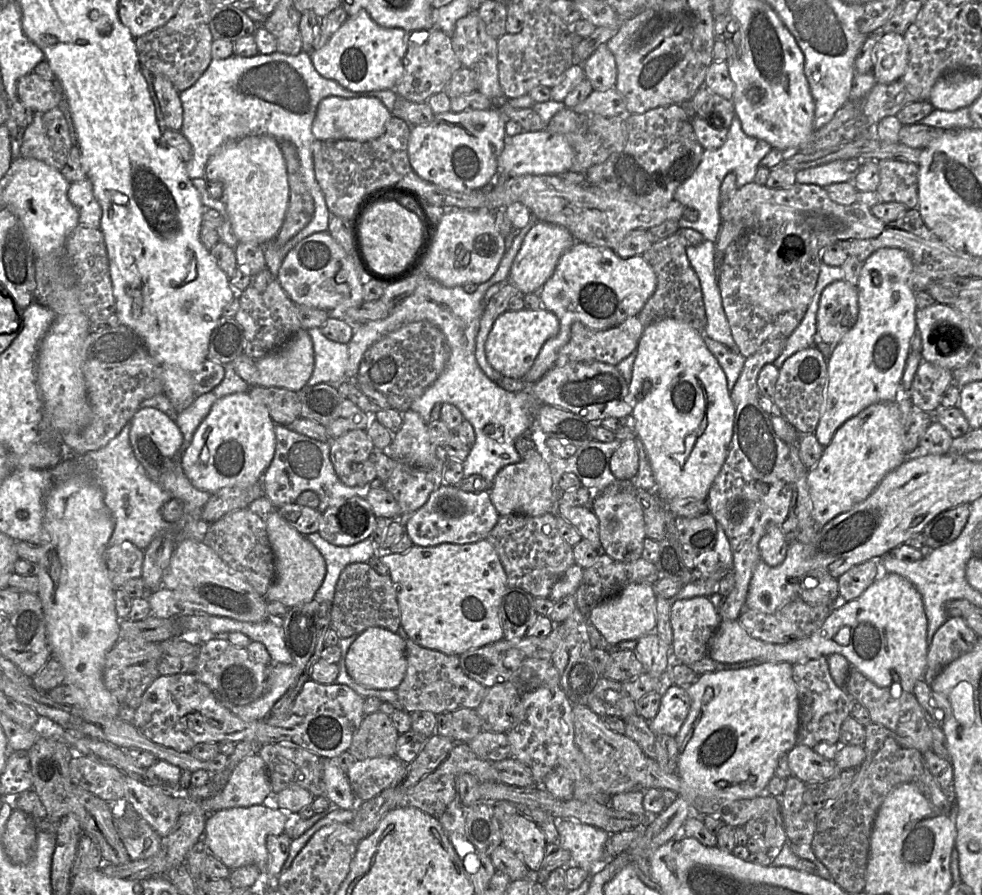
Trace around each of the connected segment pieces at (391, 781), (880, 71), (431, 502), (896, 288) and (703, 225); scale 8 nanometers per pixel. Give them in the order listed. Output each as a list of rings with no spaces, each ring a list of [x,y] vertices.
[[[395,756],[355,761],[346,772],[357,801],[367,801],[397,784],[405,775],[407,764]]]
[[[884,33],[873,50],[872,72],[878,83],[890,84],[901,79],[909,61],[909,47],[903,35]]]
[[[443,483],[427,501],[409,517],[405,517],[405,531],[414,545],[435,546],[441,543],[465,544],[486,539],[496,525],[499,513],[486,490],[466,492],[456,485]]]
[[[881,248],[862,266],[858,283],[859,313],[855,325],[834,346],[828,358],[823,410],[814,431],[819,443],[830,444],[837,429],[868,406],[894,402],[901,387],[910,340],[916,327],[916,296],[909,286],[910,255],[899,248]]]
[[[734,115],[725,143],[718,149],[704,150],[701,162],[693,175],[683,182],[674,193],[675,200],[698,212],[698,219],[694,222],[681,217],[678,220],[679,227],[694,229],[700,232],[705,240],[716,242],[722,224],[719,206],[720,186],[723,179],[728,173],[733,172],[736,175],[737,188],[753,182],[760,161],[772,149],[768,142],[746,135],[742,130],[740,119]]]

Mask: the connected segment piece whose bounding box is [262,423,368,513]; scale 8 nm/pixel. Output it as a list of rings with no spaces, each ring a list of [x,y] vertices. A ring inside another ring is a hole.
[[[274,423],[276,448],[273,460],[264,472],[262,484],[264,495],[272,502],[274,508],[293,503],[307,490],[314,491],[319,497],[317,510],[323,513],[339,499],[355,495],[365,497],[368,486],[350,487],[341,482],[330,459],[331,442],[321,442],[290,430],[287,426]]]

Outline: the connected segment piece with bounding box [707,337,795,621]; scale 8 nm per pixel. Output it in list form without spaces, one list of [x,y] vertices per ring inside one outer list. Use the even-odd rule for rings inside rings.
[[[770,338],[753,355],[746,358],[741,374],[730,391],[735,408],[732,439],[727,457],[710,486],[707,496],[708,512],[723,526],[733,554],[732,573],[735,584],[731,592],[720,603],[717,603],[722,621],[737,620],[745,609],[749,583],[756,565],[761,561],[759,541],[770,524],[780,526],[789,516],[795,482],[795,470],[790,460],[790,447],[774,431],[771,414],[760,406],[760,392],[757,386],[757,378],[761,369],[766,364],[773,364],[784,349],[787,338]]]

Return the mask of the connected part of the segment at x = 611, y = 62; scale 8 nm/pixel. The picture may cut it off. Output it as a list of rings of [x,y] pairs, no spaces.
[[[606,43],[599,45],[582,64],[585,77],[594,90],[615,88],[617,67],[613,53]]]

